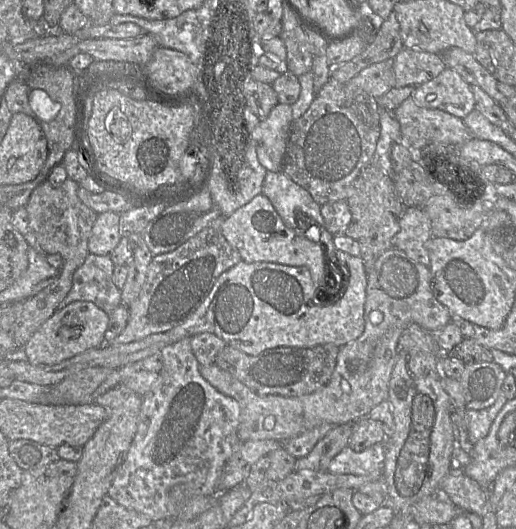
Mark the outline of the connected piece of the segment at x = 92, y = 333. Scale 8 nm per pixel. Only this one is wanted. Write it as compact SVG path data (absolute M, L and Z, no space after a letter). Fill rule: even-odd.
M74 301L48 318L24 346L28 362L32 365L55 365L105 344L104 335L109 316L94 303Z

